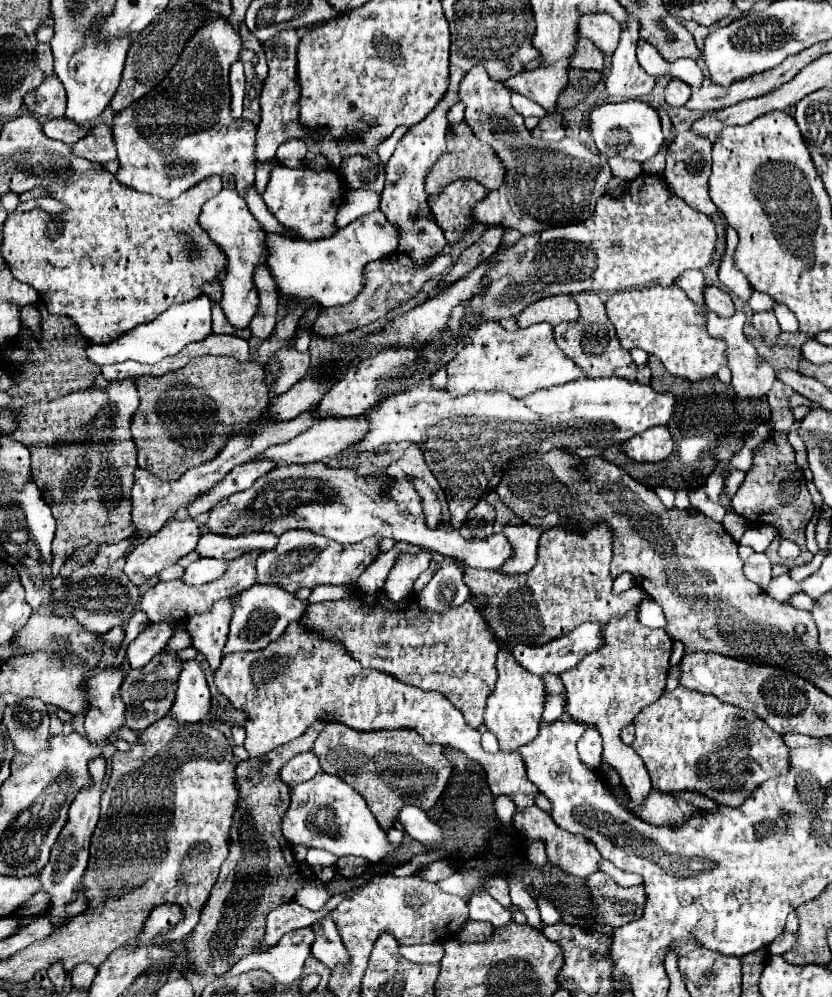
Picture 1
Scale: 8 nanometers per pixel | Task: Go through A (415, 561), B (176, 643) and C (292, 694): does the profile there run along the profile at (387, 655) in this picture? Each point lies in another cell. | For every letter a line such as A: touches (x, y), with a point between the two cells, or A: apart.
A: touches (395, 600)
B: apart
C: touches (389, 674)

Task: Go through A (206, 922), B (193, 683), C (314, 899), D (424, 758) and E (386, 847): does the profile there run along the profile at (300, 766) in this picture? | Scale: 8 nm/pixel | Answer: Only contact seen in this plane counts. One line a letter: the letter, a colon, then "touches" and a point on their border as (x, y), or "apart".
A: touches (284, 764)
B: apart
C: apart
D: touches (316, 759)
E: touches (305, 780)

